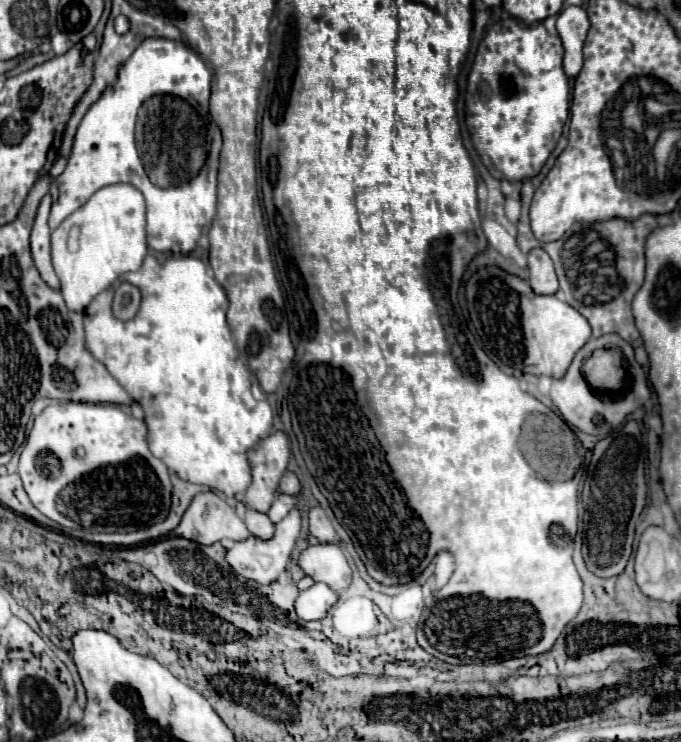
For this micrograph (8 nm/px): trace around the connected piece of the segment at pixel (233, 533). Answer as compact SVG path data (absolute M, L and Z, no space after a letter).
M215 492L197 494L173 532L197 544L213 544L223 538L245 540L251 536L235 508Z

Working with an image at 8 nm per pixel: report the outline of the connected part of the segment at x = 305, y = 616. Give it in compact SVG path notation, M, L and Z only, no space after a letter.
M313 584L301 590L295 598L295 612L301 620L319 620L337 602L337 594L327 588L327 584Z

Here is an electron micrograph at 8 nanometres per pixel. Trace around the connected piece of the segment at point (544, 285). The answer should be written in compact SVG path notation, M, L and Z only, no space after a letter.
M533 248L529 252L529 286L535 294L551 296L559 292L559 280L553 268L551 258L541 248Z

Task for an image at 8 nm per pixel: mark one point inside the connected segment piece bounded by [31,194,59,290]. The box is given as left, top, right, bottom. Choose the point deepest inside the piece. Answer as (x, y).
(40, 248)

